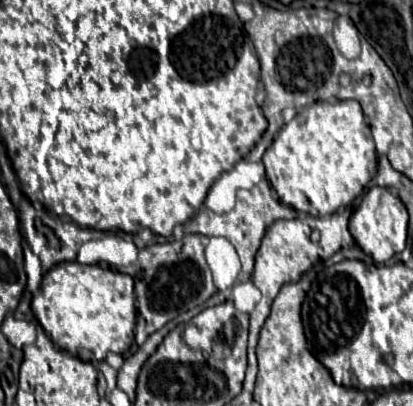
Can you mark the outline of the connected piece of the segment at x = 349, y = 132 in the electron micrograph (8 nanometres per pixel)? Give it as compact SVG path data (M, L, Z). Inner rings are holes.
M320 101L306 107L278 131L262 161L280 203L312 217L350 205L376 173L376 149L358 101Z

